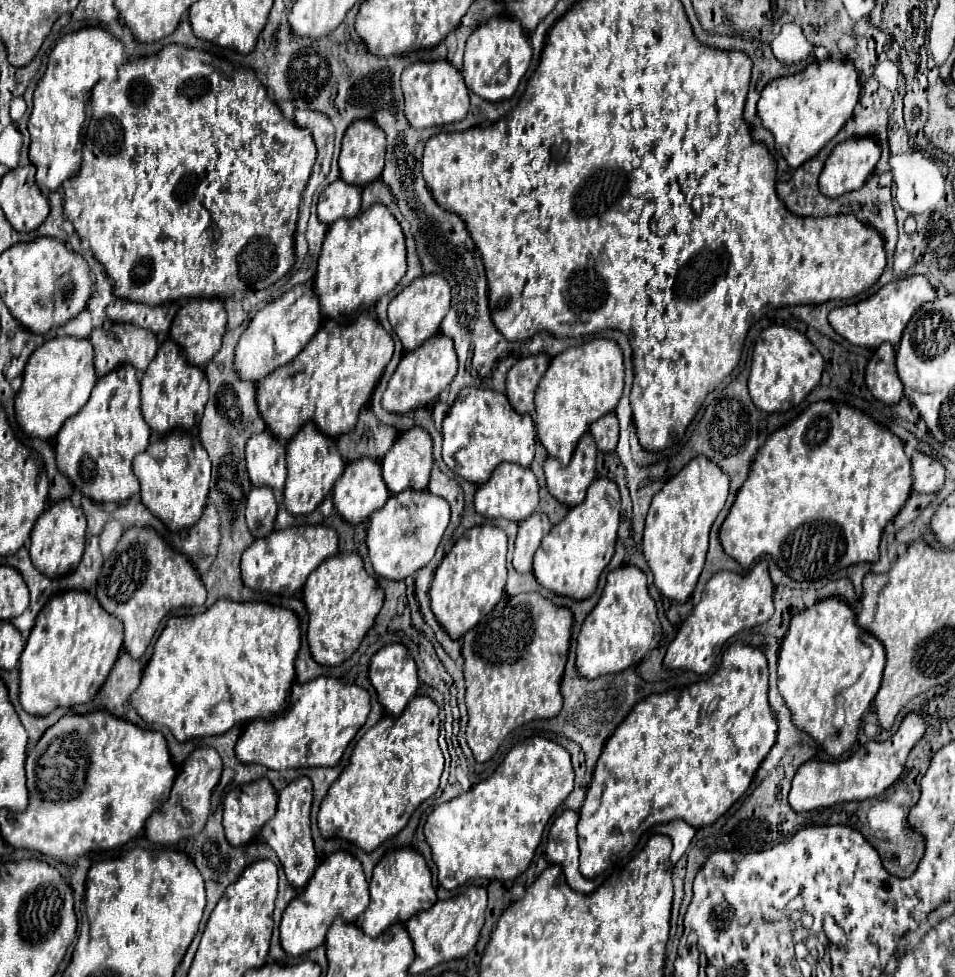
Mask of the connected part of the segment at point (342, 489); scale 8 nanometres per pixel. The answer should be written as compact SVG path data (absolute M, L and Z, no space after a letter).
M354 461L334 485L334 507L344 521L358 525L382 509L390 491L380 475L378 461Z

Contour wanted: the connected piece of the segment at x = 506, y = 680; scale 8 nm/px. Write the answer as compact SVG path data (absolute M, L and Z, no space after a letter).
M520 593L514 597L504 595L498 605L462 637L462 657L464 657L464 679L466 679L466 709L468 727L466 741L476 757L476 761L488 761L504 737L520 727L522 723L534 719L550 719L562 709L562 695L558 681L562 679L564 665L568 659L572 629L572 611L552 605L538 593Z

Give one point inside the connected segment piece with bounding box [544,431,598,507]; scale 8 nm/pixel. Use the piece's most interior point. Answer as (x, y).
(568, 484)

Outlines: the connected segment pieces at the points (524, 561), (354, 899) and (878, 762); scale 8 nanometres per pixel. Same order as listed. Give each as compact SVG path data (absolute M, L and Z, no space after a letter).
M534 513L518 525L516 549L512 557L512 565L518 573L532 571L532 559L536 549L540 547L542 539L550 533L550 521L544 513Z
M332 853L328 855L316 869L310 883L302 889L298 897L290 901L290 905L284 911L282 923L280 923L280 943L288 955L302 955L306 951L312 951L320 947L326 939L326 933L330 925L336 919L342 921L356 921L368 907L368 881L364 877L362 865L356 857L348 853Z
M908 713L902 719L900 729L888 741L868 741L846 761L838 761L838 763L808 761L794 775L792 789L788 795L790 807L796 813L804 813L804 811L814 811L822 807L832 807L836 803L864 801L864 799L878 797L900 777L906 765L906 755L922 739L924 729L926 729L924 719L918 713Z

